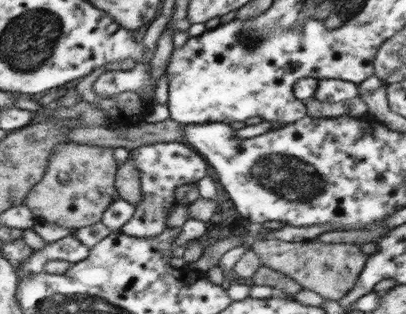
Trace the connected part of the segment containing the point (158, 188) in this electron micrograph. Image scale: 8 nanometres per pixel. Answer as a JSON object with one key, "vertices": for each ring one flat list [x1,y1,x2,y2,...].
{"vertices":[[163,142,139,145,129,151,135,163,135,169,140,173,142,199,136,204,138,211,119,229,129,236,151,238,161,234,166,229,168,210,176,205,176,190,185,184,196,184,207,175,206,161,200,154,185,142]]}

